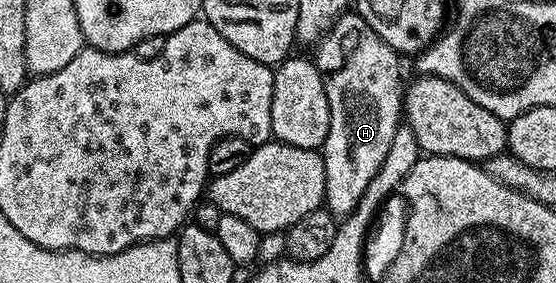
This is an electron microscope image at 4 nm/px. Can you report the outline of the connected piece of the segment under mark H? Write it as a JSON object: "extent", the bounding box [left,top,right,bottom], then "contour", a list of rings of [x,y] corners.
{"extent":[314,20,402,216],"contour":[[[341,20],[335,22],[332,31],[320,39],[314,50],[314,61],[330,104],[330,132],[322,147],[326,172],[324,202],[333,215],[347,216],[358,200],[362,200],[366,184],[374,180],[374,172],[382,168],[390,140],[394,140],[401,125],[402,58],[385,42],[378,41],[371,25],[355,26]]]}

